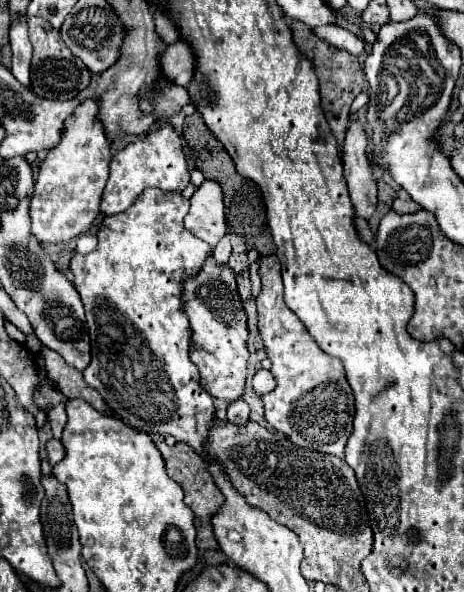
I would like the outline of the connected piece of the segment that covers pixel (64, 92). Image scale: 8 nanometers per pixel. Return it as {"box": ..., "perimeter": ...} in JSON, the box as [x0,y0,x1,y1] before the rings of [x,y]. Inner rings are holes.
{"box":[28,17,90,99],"perimeter":[[[28,17],[28,29],[30,29],[30,41],[34,47],[32,55],[32,69],[30,69],[30,81],[32,91],[46,99],[72,99],[82,91],[90,81],[90,71],[72,55],[72,51],[66,47],[66,43],[60,39],[60,31],[50,27],[46,19],[40,17]]]}

